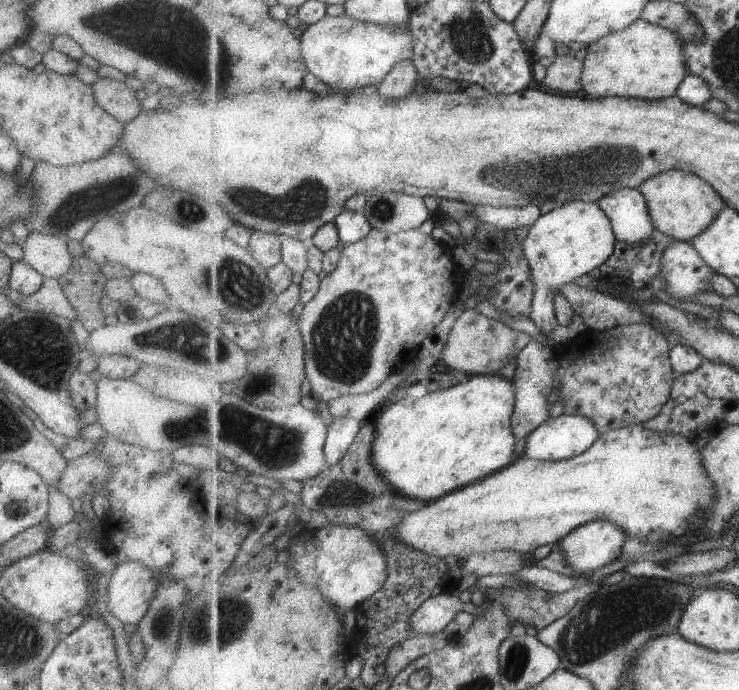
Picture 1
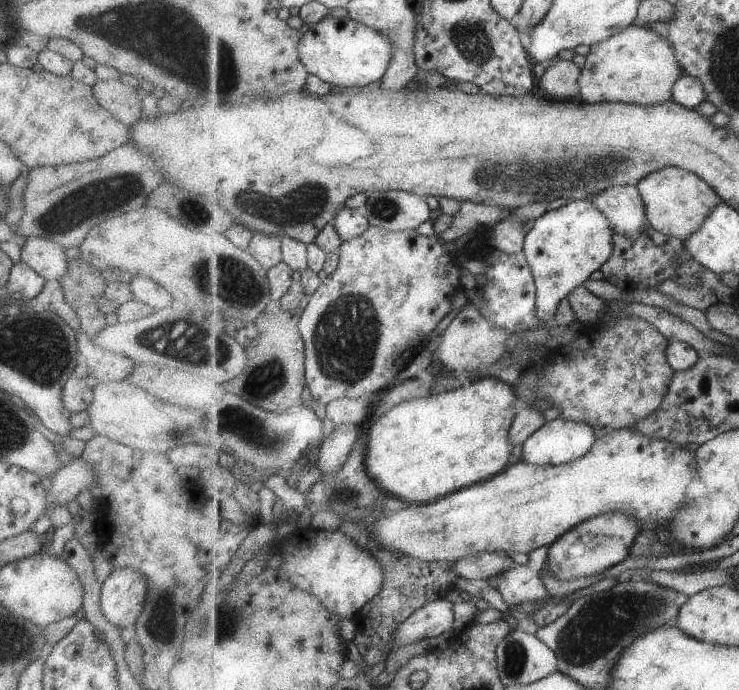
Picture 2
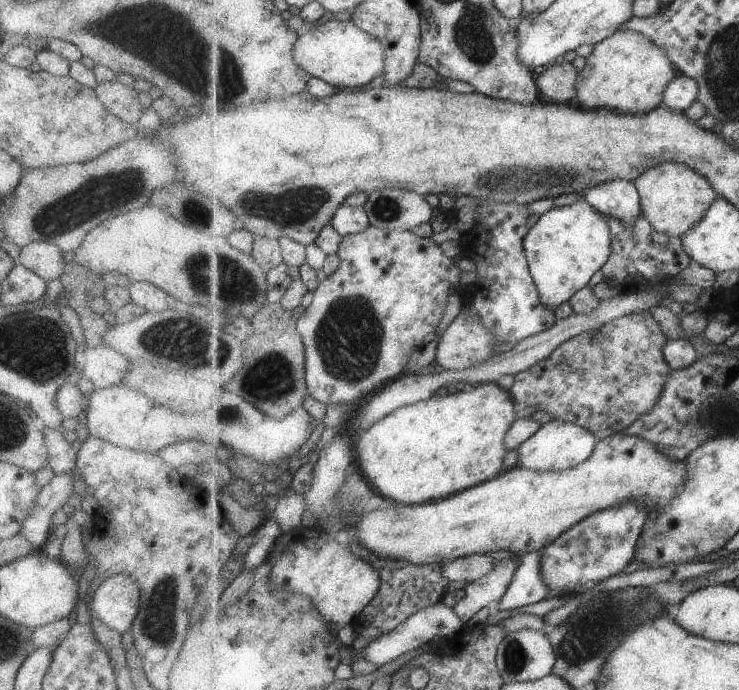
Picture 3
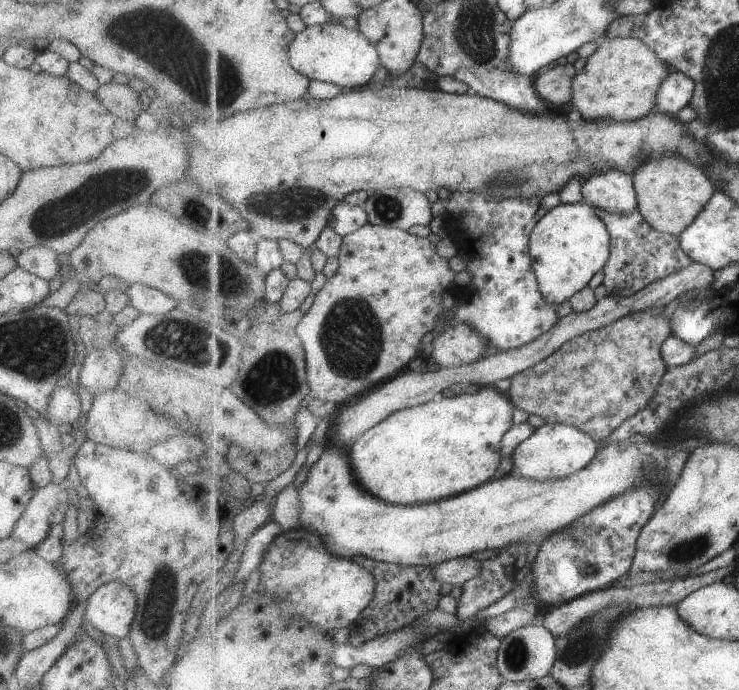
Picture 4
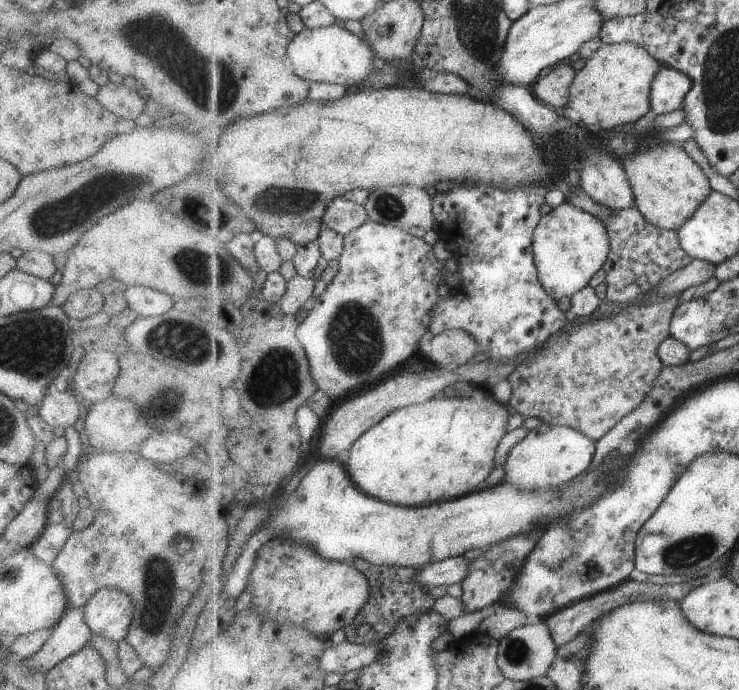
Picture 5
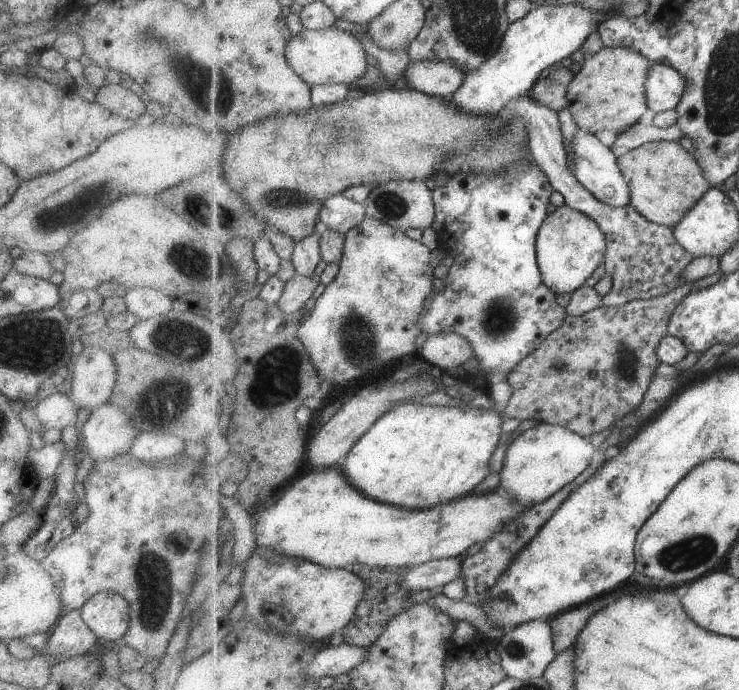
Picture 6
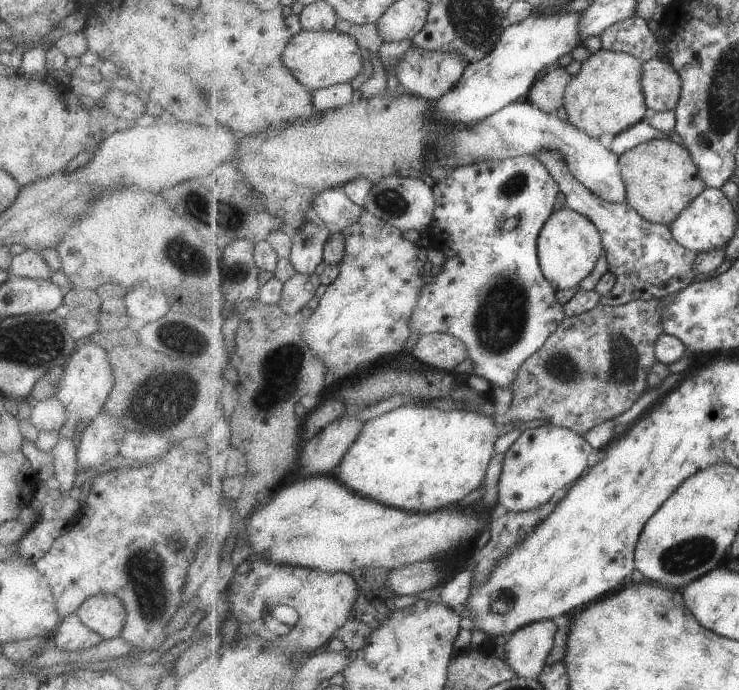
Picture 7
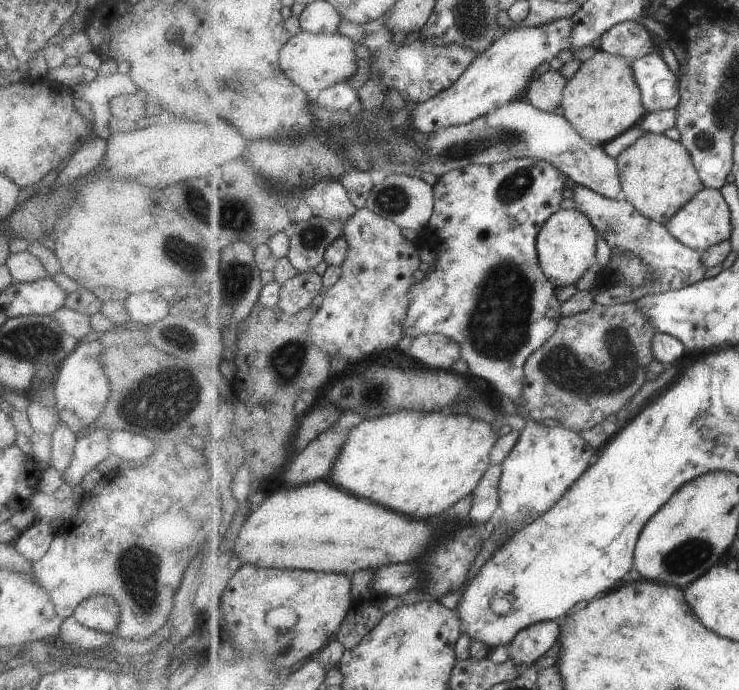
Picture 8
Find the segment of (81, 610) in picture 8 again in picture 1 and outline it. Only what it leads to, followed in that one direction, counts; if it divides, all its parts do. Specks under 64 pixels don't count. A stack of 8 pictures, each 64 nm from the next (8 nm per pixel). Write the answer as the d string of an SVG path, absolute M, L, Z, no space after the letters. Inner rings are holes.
M127 560L111 571L105 598L107 610L123 624L137 624L153 600L157 578L141 562Z

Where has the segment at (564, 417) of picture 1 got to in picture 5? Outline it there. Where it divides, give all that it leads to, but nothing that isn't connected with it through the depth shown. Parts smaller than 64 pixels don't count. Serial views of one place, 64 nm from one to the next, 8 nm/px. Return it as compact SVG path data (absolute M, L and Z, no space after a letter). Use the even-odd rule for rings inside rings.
M542 423L531 429L525 440L521 440L509 454L504 468L504 482L521 492L541 492L583 474L595 458L596 441L570 426Z

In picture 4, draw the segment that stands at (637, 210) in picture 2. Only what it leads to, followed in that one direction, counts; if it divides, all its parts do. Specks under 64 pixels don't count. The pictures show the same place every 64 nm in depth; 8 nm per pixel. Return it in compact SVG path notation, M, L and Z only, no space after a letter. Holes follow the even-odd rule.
M622 170L595 174L584 180L581 186L583 200L595 208L613 214L631 214L639 209L633 177Z

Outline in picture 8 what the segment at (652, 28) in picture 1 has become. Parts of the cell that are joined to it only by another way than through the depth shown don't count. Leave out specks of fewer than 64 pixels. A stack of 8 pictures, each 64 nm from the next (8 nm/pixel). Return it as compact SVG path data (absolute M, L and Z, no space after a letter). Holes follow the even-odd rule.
M602 48L580 64L578 71L565 86L561 105L564 117L576 128L576 132L594 144L615 140L639 124L648 113L632 62L625 56L609 54Z

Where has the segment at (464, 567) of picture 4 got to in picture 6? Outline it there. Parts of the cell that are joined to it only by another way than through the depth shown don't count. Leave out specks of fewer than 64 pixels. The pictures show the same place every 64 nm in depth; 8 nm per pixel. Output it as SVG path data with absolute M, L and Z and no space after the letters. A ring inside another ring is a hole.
M459 558L432 560L411 567L405 578L401 578L401 586L405 586L405 590L411 593L420 590L437 590L461 576L464 576L464 562L461 563Z

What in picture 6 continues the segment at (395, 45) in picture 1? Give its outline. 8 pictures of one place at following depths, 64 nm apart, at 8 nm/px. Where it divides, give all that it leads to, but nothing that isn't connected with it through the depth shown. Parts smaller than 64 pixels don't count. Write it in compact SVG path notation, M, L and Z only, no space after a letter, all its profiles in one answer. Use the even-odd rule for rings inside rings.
M333 26L327 29L305 29L296 34L289 42L288 61L305 82L312 87L323 84L345 83L350 86L367 72L367 52L363 42L349 30Z

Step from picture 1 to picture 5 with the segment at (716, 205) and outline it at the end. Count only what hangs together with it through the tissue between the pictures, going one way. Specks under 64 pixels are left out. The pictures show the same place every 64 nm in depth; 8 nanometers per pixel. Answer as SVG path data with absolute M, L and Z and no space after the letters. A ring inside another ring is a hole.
M661 141L653 148L640 148L637 154L629 154L622 165L635 192L636 207L651 224L663 230L677 232L685 226L713 192L703 168L678 143Z

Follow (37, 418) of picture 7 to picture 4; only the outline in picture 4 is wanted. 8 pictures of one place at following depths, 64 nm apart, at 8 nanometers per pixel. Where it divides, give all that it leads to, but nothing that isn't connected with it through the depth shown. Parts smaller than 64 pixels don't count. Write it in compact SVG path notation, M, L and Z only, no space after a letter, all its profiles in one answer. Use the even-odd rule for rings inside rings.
M55 386L47 400L47 420L54 425L72 423L81 415L77 392L69 386Z

